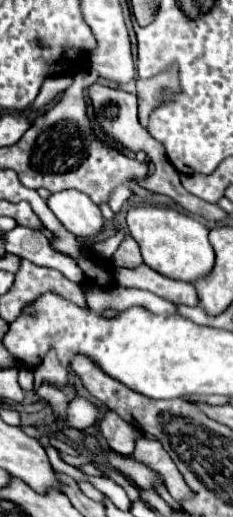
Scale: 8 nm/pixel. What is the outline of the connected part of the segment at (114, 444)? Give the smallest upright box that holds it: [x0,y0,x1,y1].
[99,412,141,456]

